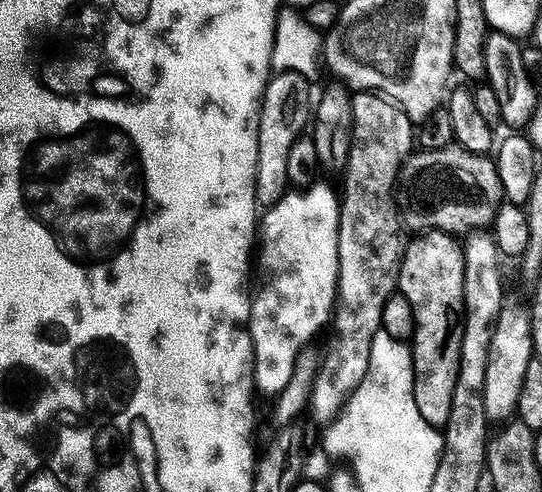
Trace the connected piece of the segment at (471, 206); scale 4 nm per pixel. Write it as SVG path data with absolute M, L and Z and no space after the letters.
M457 144L411 153L400 168L398 183L394 186L398 217L407 231L414 230L410 232L445 230L462 236L473 228L489 227L503 201L493 157L473 154Z

